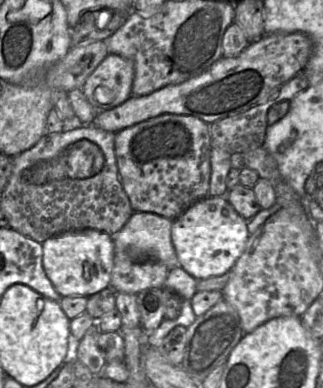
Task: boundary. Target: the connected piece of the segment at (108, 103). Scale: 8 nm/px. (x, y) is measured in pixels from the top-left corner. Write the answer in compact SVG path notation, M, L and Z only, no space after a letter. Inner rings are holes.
M109 53L86 78L81 90L96 109L111 109L131 95L134 64L130 59Z

